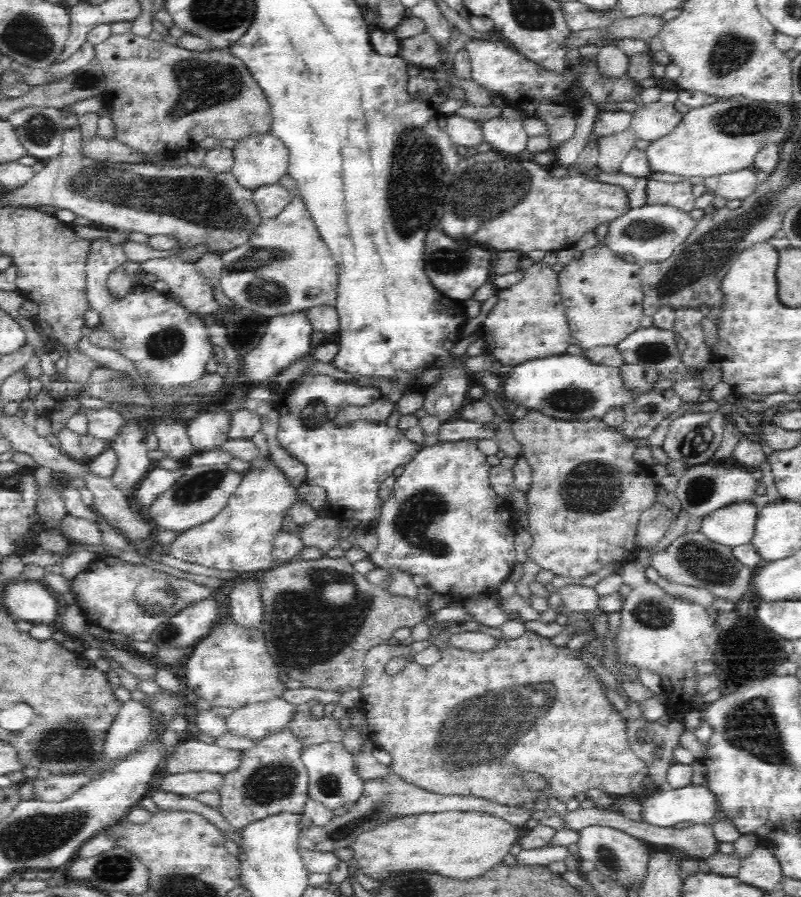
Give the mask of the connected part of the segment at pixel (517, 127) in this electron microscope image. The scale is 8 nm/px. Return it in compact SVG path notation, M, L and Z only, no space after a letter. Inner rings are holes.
M521 111L524 117L518 120L508 120L497 117L486 120L481 128L483 140L494 151L499 153L518 155L525 149L528 135L523 128L523 122L529 117L526 111Z

